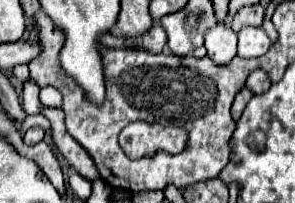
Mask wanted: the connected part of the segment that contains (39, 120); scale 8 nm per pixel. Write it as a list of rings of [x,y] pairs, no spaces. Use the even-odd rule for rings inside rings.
[[[42,114],[28,115],[22,122],[21,135],[23,135],[27,129],[34,126],[43,127],[43,129],[51,135],[51,123],[49,123],[49,120]]]

